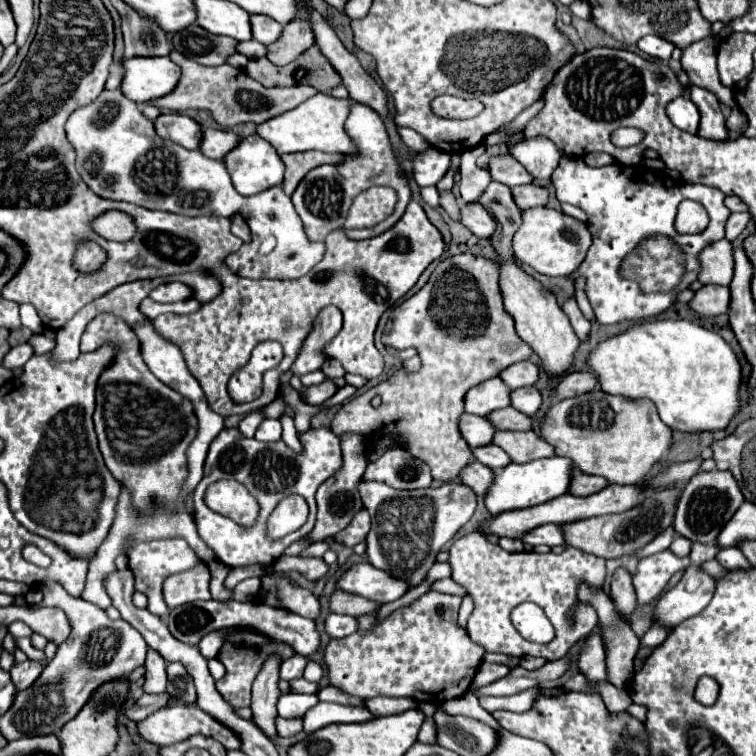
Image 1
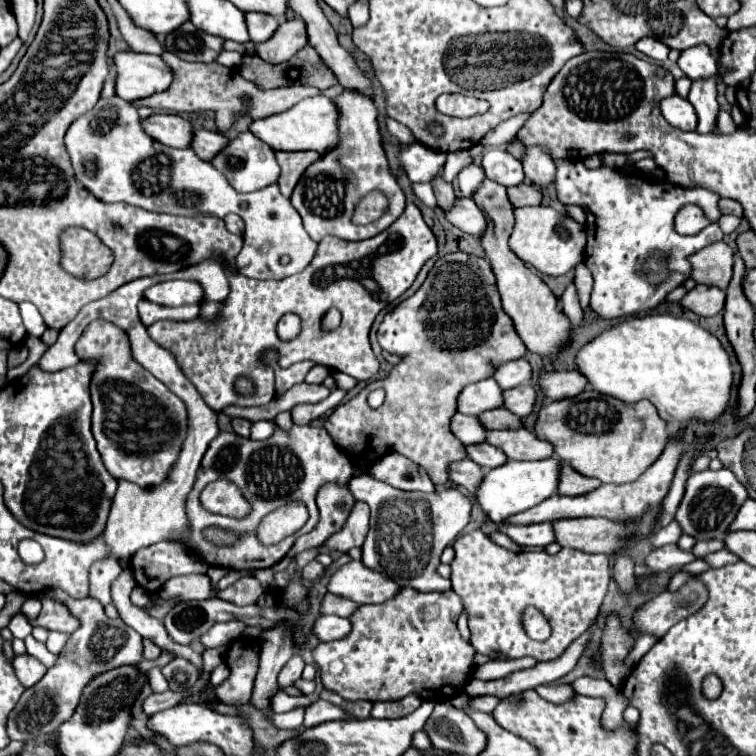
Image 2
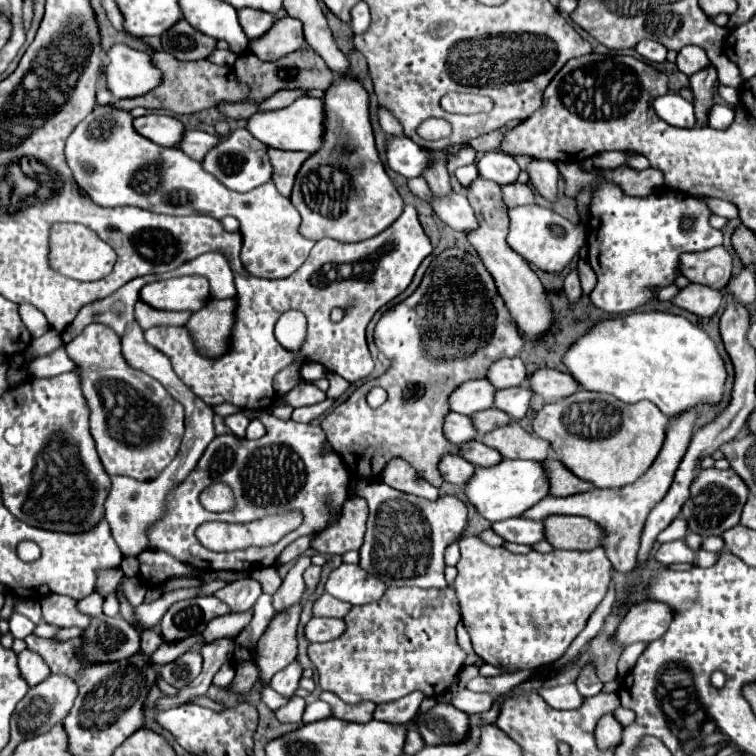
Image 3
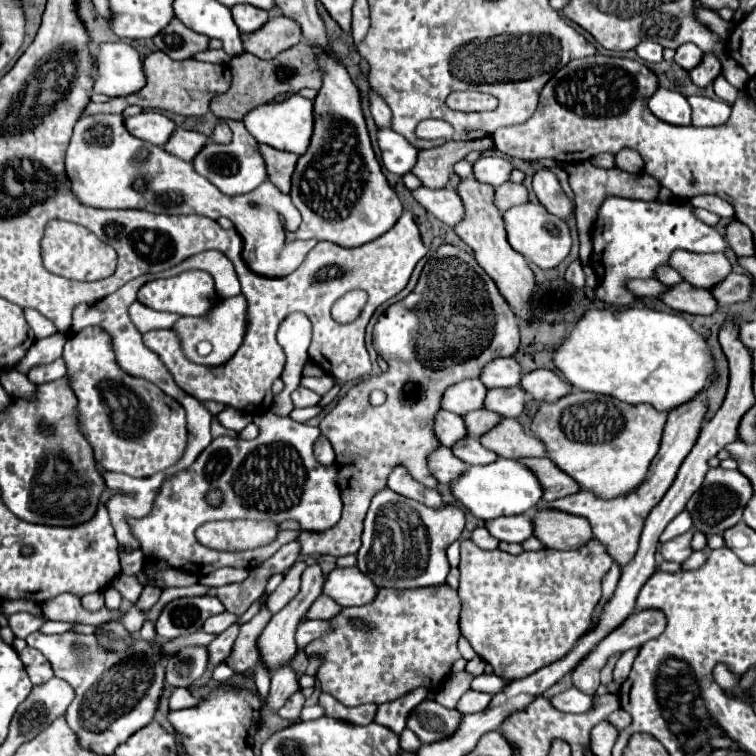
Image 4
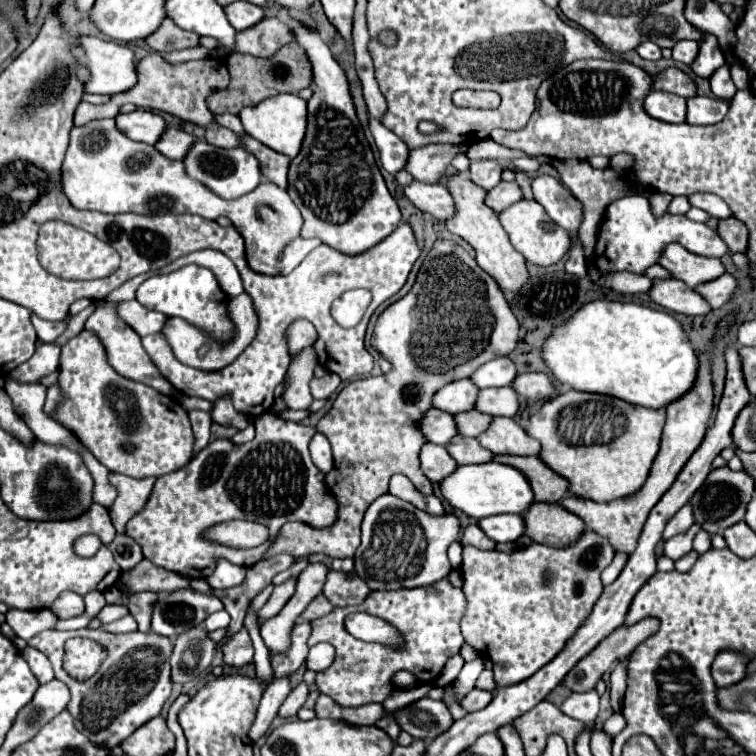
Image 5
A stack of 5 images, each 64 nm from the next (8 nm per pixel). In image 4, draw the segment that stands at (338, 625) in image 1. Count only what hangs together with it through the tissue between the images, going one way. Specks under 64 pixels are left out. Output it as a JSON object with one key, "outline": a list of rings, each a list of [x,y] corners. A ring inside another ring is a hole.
{"outline":[[[304,620],[304,622],[298,626],[298,630],[296,630],[298,650],[306,648],[306,644],[308,644],[312,638],[320,638],[326,628],[328,628],[328,622],[324,622],[324,620]]]}

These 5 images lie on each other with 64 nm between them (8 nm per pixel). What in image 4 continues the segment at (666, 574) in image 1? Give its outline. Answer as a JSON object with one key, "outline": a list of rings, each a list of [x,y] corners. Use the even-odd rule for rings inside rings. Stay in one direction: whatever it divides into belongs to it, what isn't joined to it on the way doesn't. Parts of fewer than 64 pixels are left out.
{"outline":[[[688,530],[686,534],[680,534],[676,538],[672,538],[670,542],[660,546],[660,552],[664,556],[664,560],[672,560],[672,562],[684,562],[690,554],[692,554],[692,536],[696,530]]]}

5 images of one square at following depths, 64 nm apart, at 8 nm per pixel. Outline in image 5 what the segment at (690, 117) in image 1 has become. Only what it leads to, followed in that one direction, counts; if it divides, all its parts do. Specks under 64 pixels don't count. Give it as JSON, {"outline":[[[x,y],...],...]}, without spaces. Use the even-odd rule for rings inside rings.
{"outline":[[[650,92],[644,100],[644,110],[656,120],[662,122],[684,122],[686,100],[670,92]]]}

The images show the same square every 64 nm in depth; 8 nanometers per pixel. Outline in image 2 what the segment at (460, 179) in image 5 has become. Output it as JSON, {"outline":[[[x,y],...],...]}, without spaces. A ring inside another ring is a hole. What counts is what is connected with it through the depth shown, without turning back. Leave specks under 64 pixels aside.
{"outline":[[[484,180],[482,186],[472,194],[472,200],[480,210],[484,210],[488,218],[488,230],[480,236],[480,244],[486,252],[486,258],[492,266],[492,272],[498,282],[498,292],[502,296],[502,306],[506,314],[510,314],[516,332],[520,334],[522,342],[528,346],[530,352],[542,354],[542,356],[556,356],[560,346],[568,340],[570,322],[568,318],[556,308],[556,296],[550,292],[550,288],[540,280],[540,276],[526,268],[526,264],[510,250],[508,238],[514,226],[514,208],[508,202],[506,188],[502,184],[496,184],[494,180]]]}

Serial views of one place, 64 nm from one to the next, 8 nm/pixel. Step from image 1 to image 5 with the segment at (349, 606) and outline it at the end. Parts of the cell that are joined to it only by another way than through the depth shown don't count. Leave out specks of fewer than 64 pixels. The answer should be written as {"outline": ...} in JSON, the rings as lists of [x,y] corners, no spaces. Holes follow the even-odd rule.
{"outline":[[[320,594],[320,596],[316,596],[316,598],[306,606],[306,610],[304,610],[304,614],[300,614],[300,618],[306,620],[306,622],[312,622],[312,620],[316,620],[316,618],[332,612],[332,608],[334,608],[334,606]]]}

